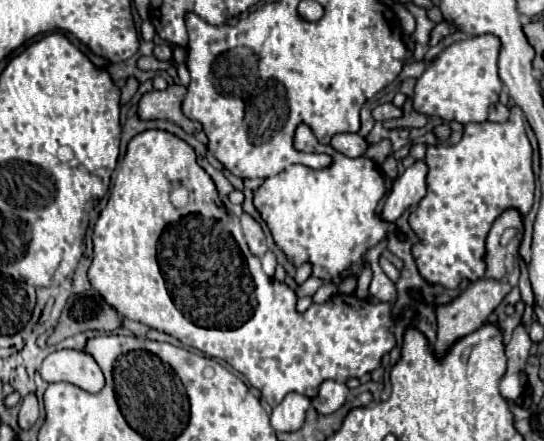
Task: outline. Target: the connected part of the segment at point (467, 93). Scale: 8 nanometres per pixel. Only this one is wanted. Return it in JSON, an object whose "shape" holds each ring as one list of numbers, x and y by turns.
{"shape":[[493,34,459,40,445,48,417,80,413,108,425,116,439,116,447,122,485,122,489,108,499,100,499,92,503,88,497,72,499,50,501,42]]}

